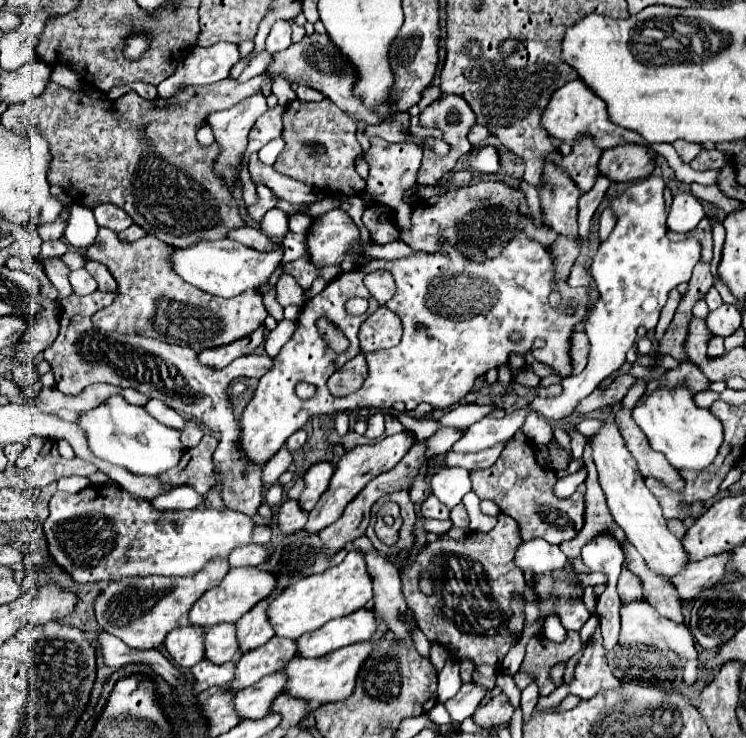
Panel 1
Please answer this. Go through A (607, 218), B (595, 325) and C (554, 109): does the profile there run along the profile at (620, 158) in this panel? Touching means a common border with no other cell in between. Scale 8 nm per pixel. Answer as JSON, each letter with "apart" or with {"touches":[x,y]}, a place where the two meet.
{"A":"apart","B":{"touches":[642,178]},"C":{"touches":[625,144]}}

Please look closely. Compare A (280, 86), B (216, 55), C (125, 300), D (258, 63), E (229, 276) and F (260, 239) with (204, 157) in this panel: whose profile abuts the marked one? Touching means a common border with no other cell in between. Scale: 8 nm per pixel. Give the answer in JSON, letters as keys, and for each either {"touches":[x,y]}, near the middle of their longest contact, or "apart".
{"A":{"touches":[268,76]},"B":{"touches":[192,84]},"C":{"touches":[161,240]},"D":{"touches":[249,78]},"E":{"touches":[198,240]},"F":{"touches":[235,227]}}

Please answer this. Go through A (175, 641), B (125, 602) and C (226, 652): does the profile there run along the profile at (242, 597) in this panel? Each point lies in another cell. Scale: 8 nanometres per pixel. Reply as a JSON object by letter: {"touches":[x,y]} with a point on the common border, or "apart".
{"A":{"touches":[195,626]},"B":{"touches":[207,590]},"C":{"touches":[219,624]}}

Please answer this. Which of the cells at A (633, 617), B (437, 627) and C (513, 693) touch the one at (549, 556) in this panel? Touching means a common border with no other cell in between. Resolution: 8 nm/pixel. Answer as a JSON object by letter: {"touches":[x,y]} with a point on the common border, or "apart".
{"A":"apart","B":{"touches":[515,556]},"C":"apart"}

